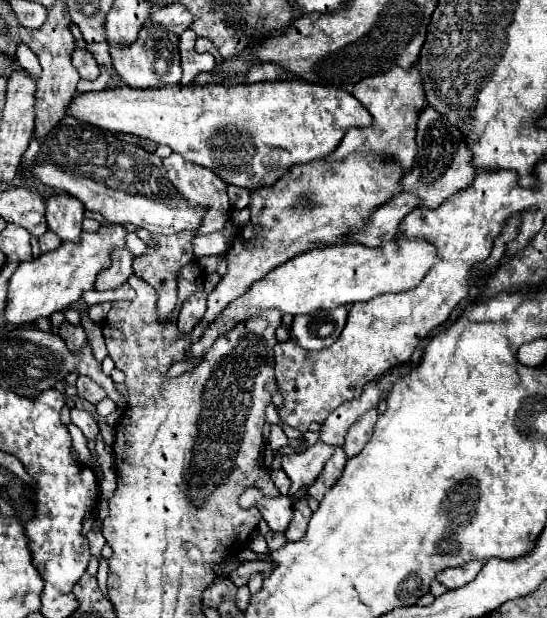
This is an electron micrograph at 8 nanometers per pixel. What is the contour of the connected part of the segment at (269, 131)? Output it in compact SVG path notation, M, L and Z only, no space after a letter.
M301 79L287 81L263 81L243 85L171 85L163 89L135 89L119 85L115 89L103 89L93 93L81 93L69 105L69 115L101 127L105 131L131 133L155 141L157 145L169 145L175 153L181 153L187 161L203 165L215 171L227 185L257 189L267 187L279 179L291 165L309 163L313 159L325 159L341 143L349 127L369 127L373 117L369 111L347 91L337 87L325 87L307 83Z

